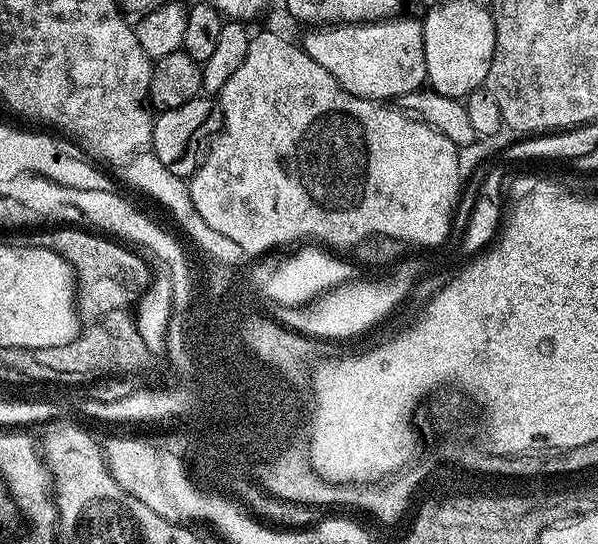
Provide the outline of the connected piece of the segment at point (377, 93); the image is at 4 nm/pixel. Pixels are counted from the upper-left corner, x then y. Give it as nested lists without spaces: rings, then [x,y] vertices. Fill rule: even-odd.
[[[392,18],[389,20],[377,20],[374,24],[328,24],[315,26],[301,39],[301,46],[313,58],[313,62],[325,66],[333,78],[349,94],[357,94],[366,100],[391,102],[396,98],[409,94],[413,90],[424,87],[427,79],[425,70],[425,42],[423,41],[423,25],[418,19],[403,20],[404,18]]]

